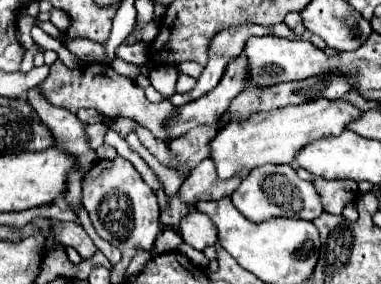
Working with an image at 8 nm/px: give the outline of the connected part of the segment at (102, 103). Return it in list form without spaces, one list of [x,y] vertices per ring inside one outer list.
[[[57,59],[50,67],[49,75],[39,87],[53,106],[65,108],[65,110],[69,110],[73,114],[79,108],[93,108],[99,114],[103,114],[105,118],[109,118],[109,120],[127,116],[127,118],[133,118],[137,124],[149,128],[155,138],[167,142],[167,144],[171,142],[169,124],[177,116],[177,108],[169,100],[159,102],[159,104],[149,102],[145,98],[143,88],[135,86],[135,82],[131,78],[123,78],[115,70],[109,70],[109,66],[87,66],[85,70],[75,74],[61,60]]]

